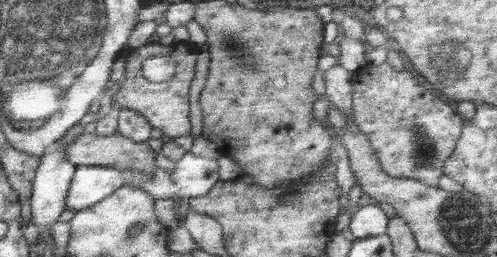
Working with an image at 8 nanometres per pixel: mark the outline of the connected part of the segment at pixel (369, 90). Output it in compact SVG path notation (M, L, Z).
M387 62L377 66L363 65L363 68L361 67L361 72L355 76L355 82L353 82L352 89L352 115L354 116L354 121L358 124L358 127L370 140L374 150L374 155L380 161L381 168L385 173L388 173L388 175L393 178L419 180L420 182L433 187L438 187L437 182L439 182L441 174L444 173L444 170L441 170L441 166L443 166L443 162L447 162L447 160L451 158L452 152L455 150L456 144L460 140L460 135L463 134L461 132L461 128L463 128L463 118L455 114L455 110L447 104L447 100L443 100L443 95L437 96L437 94L433 94L431 88L427 88L423 80L422 82L419 82L419 80L411 74L411 68L397 72L393 70L392 66Z

